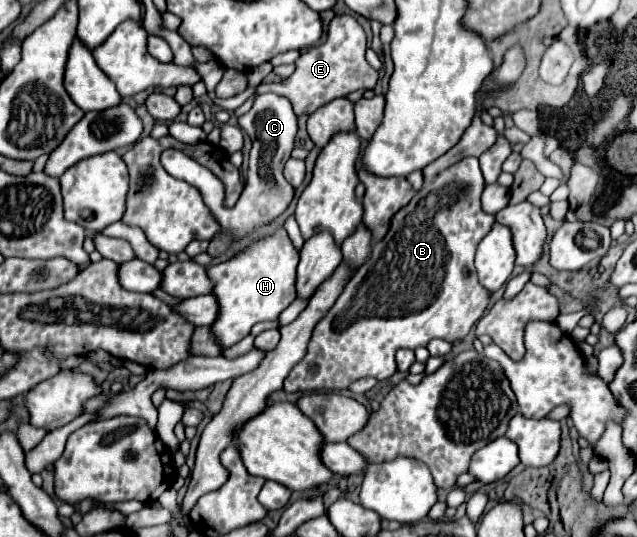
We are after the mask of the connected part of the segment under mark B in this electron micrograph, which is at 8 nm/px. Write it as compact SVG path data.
M463 158L437 174L433 182L425 184L411 202L391 218L389 232L373 244L371 256L347 282L345 292L337 298L325 318L315 326L305 358L285 380L285 392L345 390L359 380L359 376L389 378L395 374L395 352L399 348L415 350L419 346L427 346L431 338L453 342L455 338L467 336L471 326L483 316L491 298L491 292L477 282L473 266L477 244L495 222L495 216L481 208L483 190L485 180L479 160Z

